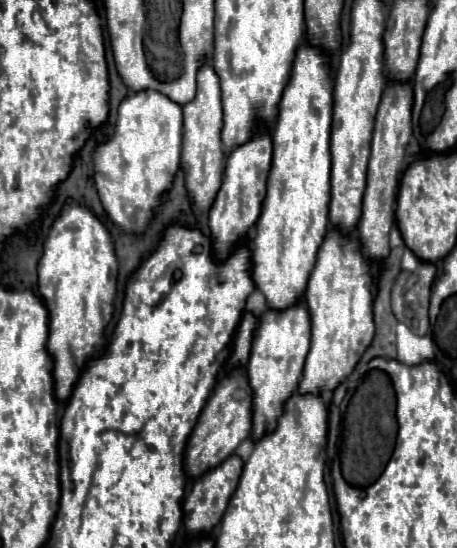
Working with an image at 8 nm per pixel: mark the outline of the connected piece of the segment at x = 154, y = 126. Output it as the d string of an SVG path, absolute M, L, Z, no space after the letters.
M156 90L130 92L120 102L114 132L106 142L94 148L92 162L94 162L94 182L102 206L112 218L112 222L116 222L124 232L142 232L146 228L146 220L152 214L152 208L160 204L162 192L172 186L172 178L180 166L180 150L182 150L182 106L180 104L172 102L168 96Z

